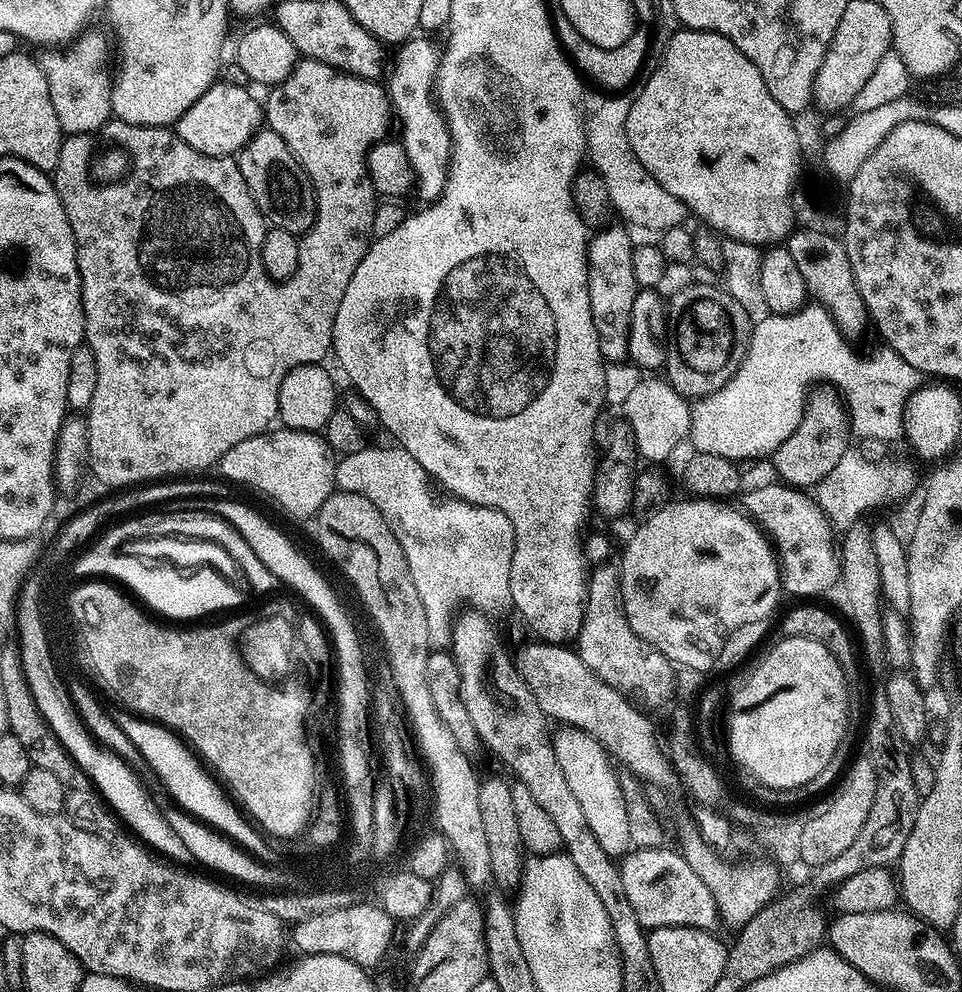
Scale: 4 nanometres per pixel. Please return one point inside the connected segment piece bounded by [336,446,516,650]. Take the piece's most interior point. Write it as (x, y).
(452, 549)

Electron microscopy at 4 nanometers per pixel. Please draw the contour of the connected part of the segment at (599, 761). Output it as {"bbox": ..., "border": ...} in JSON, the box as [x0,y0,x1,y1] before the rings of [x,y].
{"bbox":[552,726,633,857],"border":[[[564,726],[559,730],[560,733],[552,736],[554,754],[558,758],[558,766],[562,766],[562,774],[566,774],[570,790],[574,790],[574,798],[578,798],[582,806],[582,814],[586,814],[590,830],[594,830],[594,838],[598,838],[598,843],[608,856],[623,857],[633,845],[630,840],[626,803],[619,786],[618,768],[613,757],[590,732],[583,732],[581,728],[571,726]]]}

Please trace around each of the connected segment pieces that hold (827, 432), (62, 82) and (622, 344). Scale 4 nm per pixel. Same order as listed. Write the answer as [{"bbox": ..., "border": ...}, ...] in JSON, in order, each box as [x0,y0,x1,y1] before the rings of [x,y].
[{"bbox":[770,399,852,490],"border":[[[836,399],[820,400],[805,409],[803,421],[782,446],[773,452],[770,462],[783,483],[789,487],[808,490],[816,487],[834,470],[836,464],[849,451],[852,439],[851,423],[844,406]]]},{"bbox":[42,36,113,136],"border":[[[100,36],[80,38],[65,50],[52,50],[48,57],[43,57],[42,67],[46,82],[50,86],[50,102],[54,102],[54,114],[58,114],[60,129],[68,136],[77,136],[83,132],[97,132],[103,124],[113,119],[112,81],[113,73],[108,73],[108,44]]]},{"bbox":[588,228,638,365],"border":[[[604,228],[588,242],[588,293],[594,330],[598,330],[598,350],[609,365],[628,360],[630,314],[638,285],[634,278],[634,239],[624,228]]]}]

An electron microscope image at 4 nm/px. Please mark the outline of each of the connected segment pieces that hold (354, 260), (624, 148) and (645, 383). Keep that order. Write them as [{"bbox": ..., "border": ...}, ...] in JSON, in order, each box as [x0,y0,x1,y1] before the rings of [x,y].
[{"bbox":[64,58,390,488],"border":[[[300,58],[296,61],[296,66],[286,79],[280,84],[275,85],[276,96],[267,93],[266,98],[269,100],[304,100],[304,132],[312,132],[312,136],[320,136],[320,164],[324,164],[324,180],[328,180],[328,196],[340,196],[340,208],[332,208],[332,212],[328,212],[328,220],[336,220],[336,224],[332,224],[332,228],[324,228],[324,240],[320,240],[320,268],[297,268],[297,272],[288,280],[277,282],[269,276],[260,276],[260,268],[263,266],[262,258],[259,256],[262,250],[263,240],[260,236],[256,236],[256,240],[252,240],[252,232],[248,232],[248,224],[244,224],[244,216],[232,216],[232,200],[220,200],[220,196],[216,196],[216,162],[218,156],[207,156],[198,150],[194,150],[194,146],[186,146],[186,142],[182,142],[182,138],[177,136],[171,127],[166,128],[148,128],[142,134],[142,138],[146,138],[142,150],[134,148],[132,144],[126,144],[126,186],[114,186],[120,188],[120,194],[110,194],[110,192],[98,192],[104,198],[96,198],[92,200],[94,206],[92,208],[64,208],[66,210],[66,218],[70,222],[70,230],[74,234],[74,242],[76,243],[76,265],[80,271],[80,289],[82,290],[82,310],[84,311],[84,338],[86,347],[94,350],[94,362],[98,362],[98,386],[94,389],[94,398],[90,401],[86,413],[86,423],[88,426],[88,454],[86,464],[92,467],[92,472],[105,484],[108,488],[124,488],[129,486],[144,486],[149,482],[160,482],[165,478],[176,478],[181,474],[179,472],[196,472],[199,468],[208,468],[217,465],[222,457],[226,454],[226,450],[230,450],[234,446],[238,446],[238,442],[246,442],[246,438],[251,436],[259,436],[269,431],[271,420],[275,421],[279,417],[278,410],[278,390],[282,386],[282,378],[286,378],[286,374],[290,374],[290,370],[294,370],[303,364],[323,365],[324,359],[329,359],[332,347],[332,331],[334,330],[334,318],[338,314],[338,306],[342,302],[342,294],[346,294],[346,286],[350,286],[350,278],[354,278],[354,270],[358,270],[358,262],[362,262],[362,258],[368,253],[370,237],[372,236],[372,223],[374,222],[374,214],[376,213],[376,205],[378,203],[378,194],[372,189],[372,183],[368,177],[368,150],[376,143],[377,140],[385,139],[389,135],[388,132],[388,116],[390,120],[390,105],[386,88],[383,83],[375,80],[364,80],[360,76],[351,76],[348,72],[341,72],[340,69],[323,64],[317,60],[309,60]]]},{"bbox":[586,95,690,234],"border":[[[609,95],[609,100],[602,101],[593,112],[591,109],[586,120],[586,156],[596,172],[602,174],[610,189],[610,202],[615,215],[629,220],[624,221],[629,225],[637,224],[648,232],[663,234],[671,228],[681,227],[685,223],[684,219],[689,219],[690,213],[683,201],[670,194],[670,190],[666,190],[650,174],[650,170],[638,162],[626,134],[626,118],[633,102],[633,97],[626,95]]]},{"bbox":[623,376,691,464],"border":[[[648,376],[636,383],[624,400],[623,419],[634,430],[637,453],[658,450],[658,464],[667,461],[670,454],[691,435],[691,405],[665,379]]]}]

